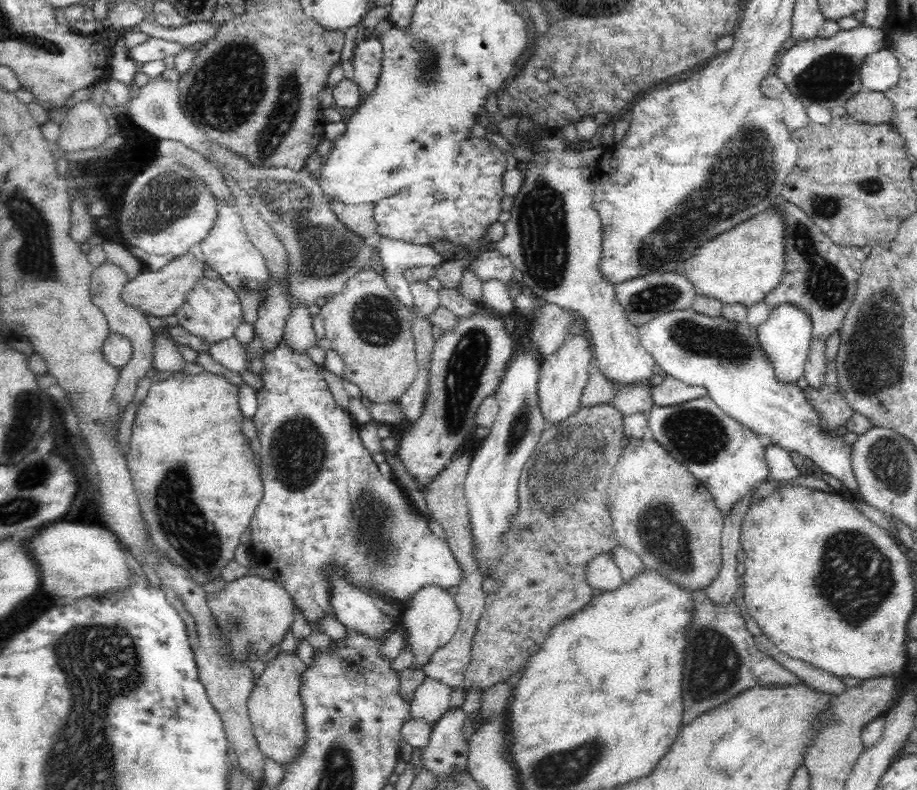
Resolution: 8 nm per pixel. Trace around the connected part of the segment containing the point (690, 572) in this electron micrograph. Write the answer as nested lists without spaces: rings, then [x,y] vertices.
[[[651,438],[625,439],[621,456],[612,470],[608,487],[609,510],[617,544],[636,553],[648,571],[656,571],[670,582],[689,591],[704,590],[718,576],[721,556],[722,511],[706,485],[679,464]]]

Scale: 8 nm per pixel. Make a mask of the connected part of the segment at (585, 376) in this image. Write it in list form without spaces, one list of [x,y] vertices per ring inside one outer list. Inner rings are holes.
[[[572,310],[571,319],[567,324],[567,336],[564,336],[563,343],[542,361],[537,384],[540,409],[546,426],[572,416],[581,407],[579,402],[589,379],[588,366],[592,357],[590,343],[584,334],[586,328],[584,316]]]

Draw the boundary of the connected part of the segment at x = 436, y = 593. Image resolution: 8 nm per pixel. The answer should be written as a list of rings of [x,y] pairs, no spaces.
[[[431,585],[420,588],[409,604],[403,607],[397,620],[405,632],[405,648],[412,654],[411,668],[422,669],[428,664],[428,658],[452,640],[460,622],[460,611],[456,601],[447,589]]]

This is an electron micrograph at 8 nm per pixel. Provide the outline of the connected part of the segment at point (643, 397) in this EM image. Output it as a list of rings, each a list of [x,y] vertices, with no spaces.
[[[609,379],[608,381],[616,385],[616,394],[614,394],[614,398],[612,398],[610,402],[606,403],[618,409],[623,417],[628,416],[629,414],[634,414],[635,412],[642,412],[647,417],[649,416],[652,407],[655,405],[651,397],[651,386],[624,385]]]

